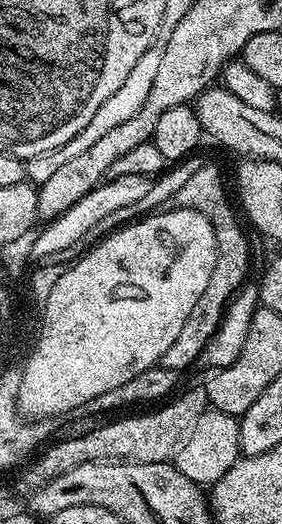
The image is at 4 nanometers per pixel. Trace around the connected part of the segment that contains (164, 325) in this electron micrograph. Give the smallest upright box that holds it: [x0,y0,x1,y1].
[17,207,217,419]

